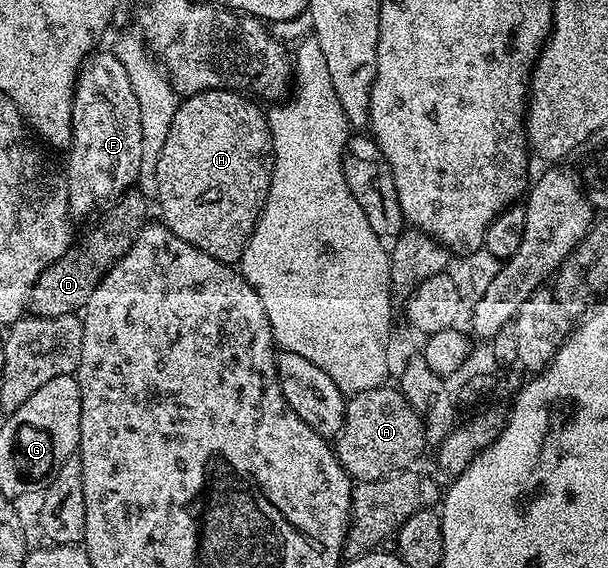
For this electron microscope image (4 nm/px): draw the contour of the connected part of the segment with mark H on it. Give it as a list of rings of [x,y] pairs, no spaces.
[[[202,90],[198,94],[183,97],[177,103],[177,110],[175,115],[172,116],[172,124],[168,130],[167,140],[164,141],[164,148],[161,149],[159,159],[156,160],[155,178],[159,188],[156,206],[162,209],[161,221],[173,234],[180,236],[180,240],[200,248],[200,252],[208,252],[208,256],[212,256],[216,260],[231,264],[237,263],[241,259],[244,248],[256,228],[258,218],[262,215],[262,209],[266,203],[268,188],[274,171],[274,145],[270,135],[270,125],[266,119],[267,111],[265,109],[261,110],[257,105],[261,106],[257,101],[247,97],[245,93],[236,90]]]

